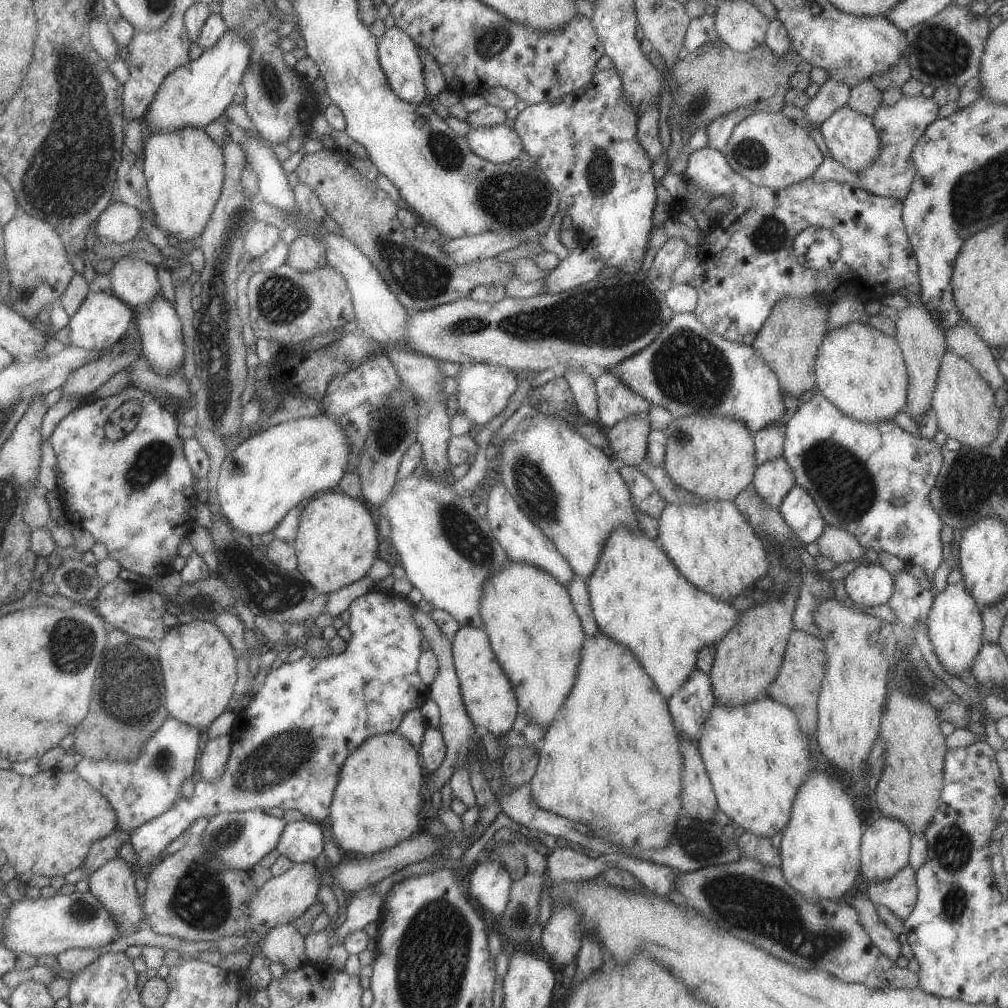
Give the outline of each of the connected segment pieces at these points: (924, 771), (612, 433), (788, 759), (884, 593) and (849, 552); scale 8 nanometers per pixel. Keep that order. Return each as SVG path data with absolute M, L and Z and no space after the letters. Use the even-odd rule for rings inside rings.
M893 686L888 696L879 740L884 742L884 770L875 790L874 803L886 818L900 820L910 834L925 834L940 806L946 737L940 731L940 720L928 702L912 698Z
M629 416L608 430L607 453L615 464L638 468L646 458L650 422L647 416Z
M772 697L750 704L718 704L704 722L698 748L719 810L743 832L772 838L788 826L794 798L813 767L808 741L796 714Z
M861 563L843 581L848 596L863 608L884 604L894 594L893 576L881 565Z
M825 525L822 536L817 540L820 555L829 558L834 564L846 564L865 560L865 548L846 530Z

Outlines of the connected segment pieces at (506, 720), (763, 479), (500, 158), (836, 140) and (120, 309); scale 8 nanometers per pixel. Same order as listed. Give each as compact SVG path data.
M461 626L452 641L453 659L468 716L476 726L486 728L498 739L510 732L519 713L512 683L504 674L485 629Z
M782 456L757 465L752 485L772 508L780 508L796 481L788 462Z
M506 125L472 128L466 134L470 150L494 164L510 163L524 150L522 140L514 128Z
M848 105L838 108L826 122L820 125L820 130L826 140L831 157L851 172L860 174L862 170L870 168L880 156L880 136L872 117L854 112Z
M111 290L89 291L78 312L70 317L68 326L54 332L54 338L62 342L64 346L77 346L86 350L96 350L96 352L105 351L130 331L131 327L135 325L135 317L136 313L133 308L118 298Z

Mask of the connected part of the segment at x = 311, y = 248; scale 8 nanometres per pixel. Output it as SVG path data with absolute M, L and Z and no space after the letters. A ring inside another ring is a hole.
M298 235L289 244L286 263L302 272L316 270L327 264L326 244L314 236Z

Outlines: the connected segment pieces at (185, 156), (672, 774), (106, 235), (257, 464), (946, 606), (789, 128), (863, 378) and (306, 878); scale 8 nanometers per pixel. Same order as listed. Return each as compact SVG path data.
M204 129L156 132L149 136L144 146L143 161L156 226L166 236L174 236L179 243L199 241L223 189L225 158L220 145Z
M600 632L596 636L585 636L585 638L586 640L582 644L582 662L578 666L576 684L574 684L572 692L568 694L562 710L558 712L558 718L545 731L543 744L540 746L540 762L530 781L530 784L532 784L532 800L534 800L536 806L540 806L544 810L554 812L554 814L571 821L586 824L586 826L589 826L589 834L602 837L610 844L623 846L634 850L634 852L642 852L642 850L660 852L662 848L666 848L670 844L670 838L676 830L676 822L683 813L682 790L684 790L684 784L682 782L682 768L684 768L684 762L682 762L682 750L680 750L680 734L677 732L674 719L670 714L667 699L662 696L646 670L640 666L636 656L626 646L606 638Z
M111 202L95 225L96 240L122 244L142 235L142 214L126 203Z
M324 412L314 418L295 418L272 425L243 441L235 450L227 452L216 484L221 514L234 530L260 536L264 532L273 532L292 508L339 485L352 458L350 450L352 448L344 428L340 428L340 424Z
M947 584L944 592L939 592L934 598L926 623L939 662L948 674L961 679L966 670L972 670L974 658L980 654L985 643L983 620L974 598L963 584Z
M756 111L738 122L726 144L728 164L734 172L747 178L754 186L782 190L813 178L824 156L810 132L788 118L782 111Z
M874 322L870 324L848 324L825 334L822 346L816 357L816 389L836 407L842 414L860 422L880 422L893 420L896 414L905 411L909 378L902 350L893 336L880 332Z
M313 861L307 863L294 863L294 866L280 876L270 877L248 902L248 918L252 924L252 940L262 946L264 936L280 924L293 924L297 918L306 912L317 900L321 886L321 877L316 872Z

